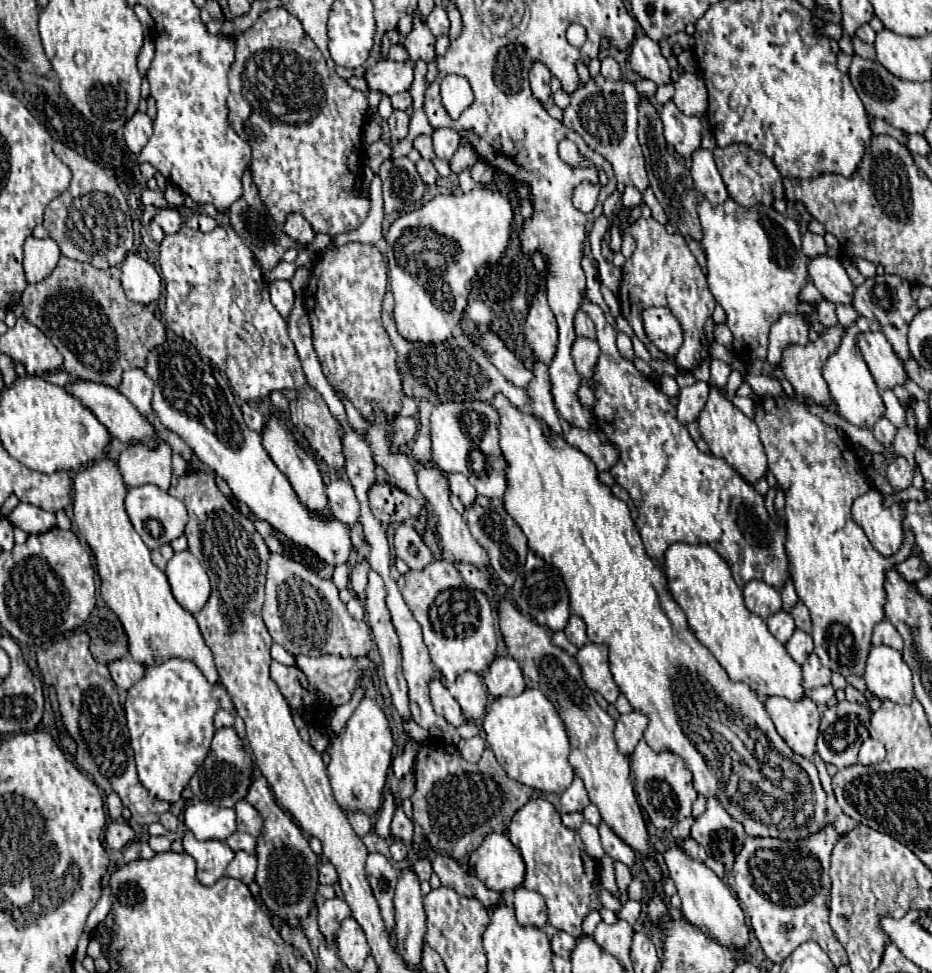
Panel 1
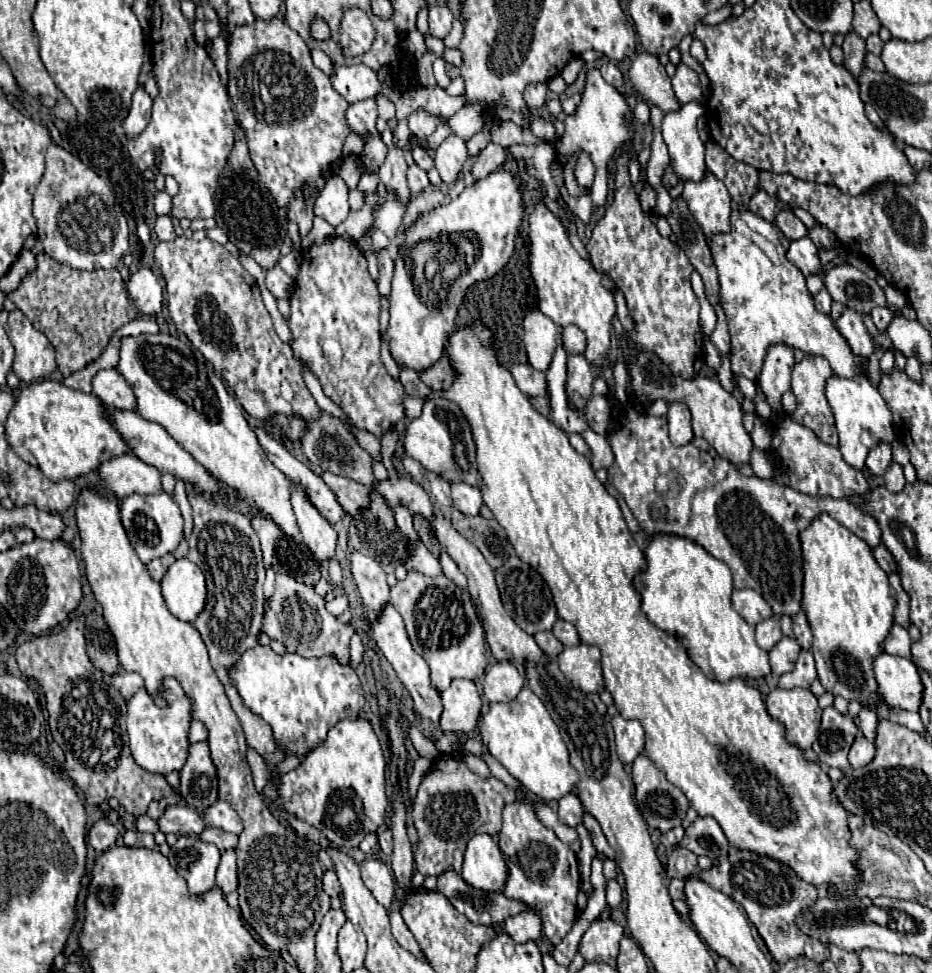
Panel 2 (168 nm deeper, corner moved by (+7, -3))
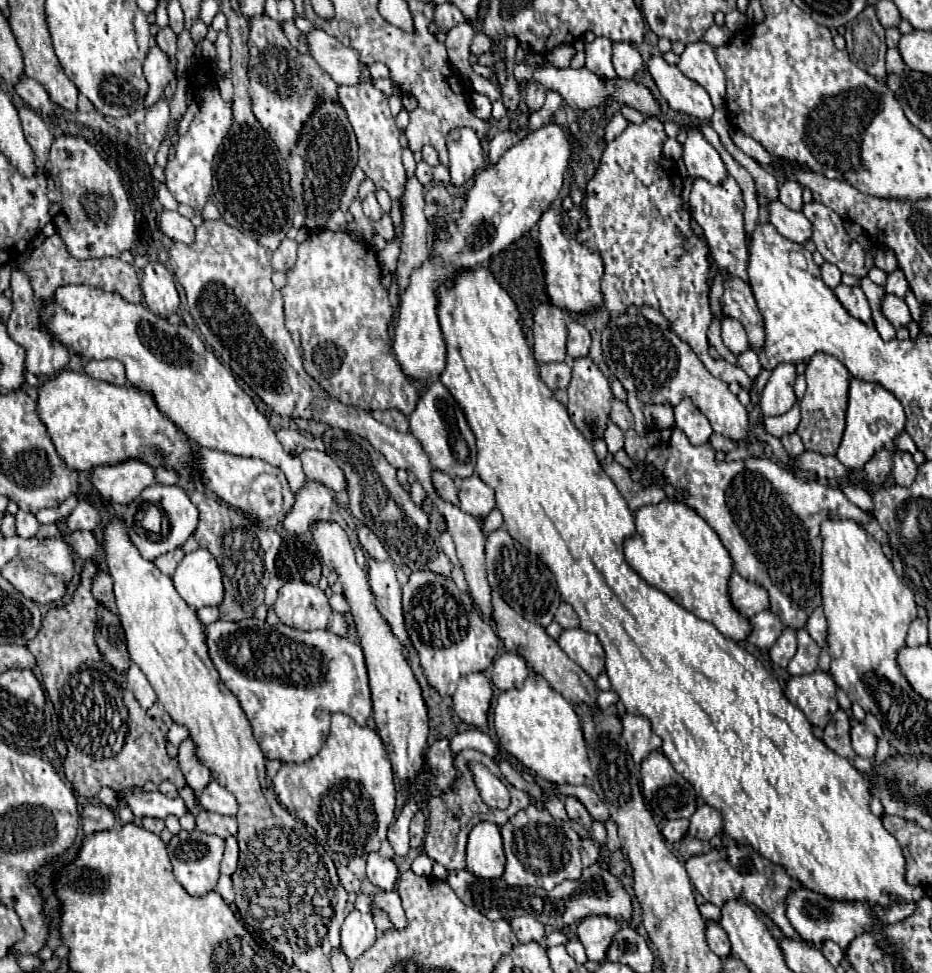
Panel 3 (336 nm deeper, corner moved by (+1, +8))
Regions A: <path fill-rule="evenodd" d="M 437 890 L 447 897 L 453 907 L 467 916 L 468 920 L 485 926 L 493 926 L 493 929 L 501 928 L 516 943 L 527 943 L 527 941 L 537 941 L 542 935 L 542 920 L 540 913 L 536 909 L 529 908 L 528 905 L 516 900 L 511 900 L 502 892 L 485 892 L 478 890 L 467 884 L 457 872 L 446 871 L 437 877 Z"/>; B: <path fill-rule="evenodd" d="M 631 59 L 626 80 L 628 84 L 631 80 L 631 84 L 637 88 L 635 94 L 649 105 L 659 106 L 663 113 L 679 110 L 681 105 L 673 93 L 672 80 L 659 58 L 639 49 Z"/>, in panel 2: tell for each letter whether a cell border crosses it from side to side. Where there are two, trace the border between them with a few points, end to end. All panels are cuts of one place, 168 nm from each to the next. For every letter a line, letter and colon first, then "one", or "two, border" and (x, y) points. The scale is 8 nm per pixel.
A: two, border (528, 908), (509, 915), (501, 923), (501, 927)
B: one

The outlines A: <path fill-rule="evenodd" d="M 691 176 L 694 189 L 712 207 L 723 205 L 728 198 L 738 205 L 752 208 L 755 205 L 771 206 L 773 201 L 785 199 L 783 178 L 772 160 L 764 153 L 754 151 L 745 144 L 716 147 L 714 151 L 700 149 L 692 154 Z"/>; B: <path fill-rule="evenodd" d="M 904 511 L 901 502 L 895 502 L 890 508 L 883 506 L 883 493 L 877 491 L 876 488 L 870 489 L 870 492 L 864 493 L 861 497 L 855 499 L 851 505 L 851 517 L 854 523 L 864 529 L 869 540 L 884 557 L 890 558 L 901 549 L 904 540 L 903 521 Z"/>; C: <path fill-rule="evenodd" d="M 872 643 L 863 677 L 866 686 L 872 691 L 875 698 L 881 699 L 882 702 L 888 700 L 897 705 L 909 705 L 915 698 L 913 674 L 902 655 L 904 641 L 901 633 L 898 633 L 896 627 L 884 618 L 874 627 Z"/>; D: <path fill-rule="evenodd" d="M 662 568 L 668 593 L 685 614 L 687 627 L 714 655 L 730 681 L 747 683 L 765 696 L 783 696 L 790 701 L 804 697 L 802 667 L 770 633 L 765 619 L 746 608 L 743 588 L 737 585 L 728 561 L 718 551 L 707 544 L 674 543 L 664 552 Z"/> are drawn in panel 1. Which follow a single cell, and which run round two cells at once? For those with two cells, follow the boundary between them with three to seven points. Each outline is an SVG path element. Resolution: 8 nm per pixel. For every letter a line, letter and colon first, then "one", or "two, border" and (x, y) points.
A: two, border (713, 151), (712, 155), (715, 165), (729, 197)
B: one
C: two, border (873, 646), (886, 644), (901, 652)
D: one

